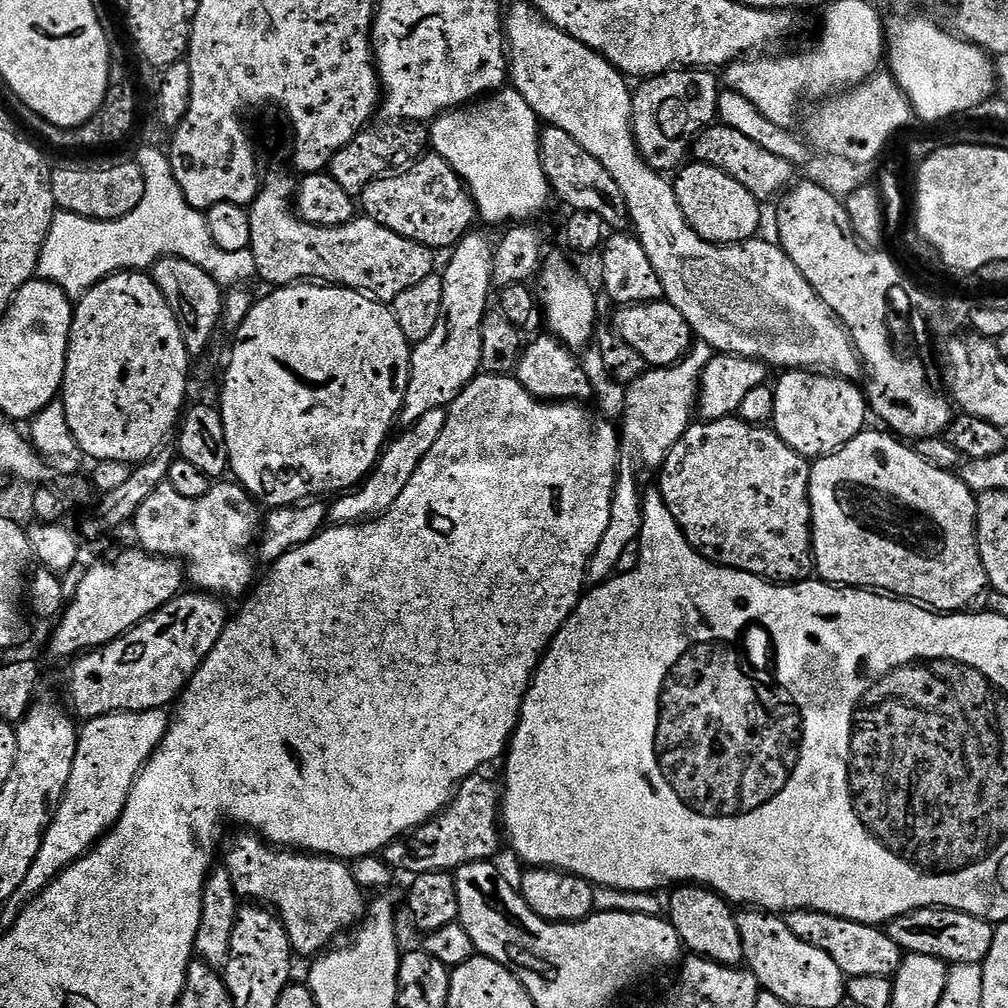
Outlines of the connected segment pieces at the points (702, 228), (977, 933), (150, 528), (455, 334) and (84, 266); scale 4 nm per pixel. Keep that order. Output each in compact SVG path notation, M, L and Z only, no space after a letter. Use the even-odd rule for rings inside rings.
M699 162L681 167L678 175L680 177L675 177L674 187L682 206L682 214L687 218L688 225L703 240L712 244L740 244L744 240L753 239L759 233L756 231L760 228L762 204L750 194L750 190L746 190L746 186L742 186L722 170Z
M919 908L913 912L907 912L897 918L889 920L886 931L890 938L894 938L896 945L908 954L926 954L944 961L949 966L957 964L983 965L984 959L990 954L990 946L994 946L994 934L996 928L989 921L978 918L974 914L959 912L953 908Z
M224 482L213 483L209 492L202 494L202 498L182 498L182 494L174 490L174 486L162 483L142 502L134 517L134 525L136 524L136 536L140 539L139 547L143 551L151 552L153 556L179 558L186 565L187 579L191 583L193 580L197 589L221 598L229 598L228 596L240 596L244 591L247 593L253 587L252 575L256 572L257 561L254 556L252 561L248 547L251 544L253 547L253 537L258 532L258 516L256 520L257 505L241 484L220 483Z
M473 230L467 236L460 239L459 244L451 249L448 265L442 269L444 281L442 282L442 315L438 318L438 326L418 345L412 348L412 365L408 375L408 385L404 395L404 406L400 409L399 423L410 426L422 418L422 414L429 410L447 409L458 398L458 394L475 380L481 371L482 360L482 326L483 318L490 311L488 295L493 295L492 283L492 254L494 251L493 241L487 240L479 230Z
M147 146L141 149L138 163L146 178L146 194L142 194L142 202L138 202L138 206L130 214L117 220L91 220L82 218L78 214L57 211L52 218L46 242L42 246L39 279L49 280L50 283L64 289L69 297L79 298L107 276L114 276L125 270L148 270L161 256L180 256L184 260L194 262L194 266L206 270L206 274L210 274L210 278L214 278L214 282L219 284L221 289L231 290L237 285L251 285L251 280L257 279L256 263L251 250L231 252L222 250L216 245L214 238L210 238L210 234L206 231L205 213L199 208L190 207L186 198L180 193L180 187L174 178L174 170L168 161L167 151Z

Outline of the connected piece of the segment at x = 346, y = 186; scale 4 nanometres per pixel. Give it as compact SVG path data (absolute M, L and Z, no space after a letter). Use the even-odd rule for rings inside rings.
M393 120L383 123L373 123L365 127L350 142L346 142L342 150L334 154L330 175L353 198L359 197L360 192L366 190L370 182L410 170L429 151L430 128L427 123L419 120Z

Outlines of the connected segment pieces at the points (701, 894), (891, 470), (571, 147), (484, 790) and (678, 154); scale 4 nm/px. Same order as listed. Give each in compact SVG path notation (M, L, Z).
M699 884L673 887L670 895L672 897L668 900L667 919L672 921L674 930L678 930L680 935L681 945L691 955L701 956L731 968L745 963L742 934L738 934L737 913L729 901L710 888L701 888Z
M879 431L859 432L850 442L846 442L846 446L842 446L836 452L831 452L828 456L819 457L812 464L808 501L812 511L812 550L815 553L814 564L818 569L819 579L823 580L825 584L875 590L877 593L891 594L893 597L903 598L909 602L923 602L941 614L968 614L973 610L983 609L988 603L990 585L986 570L982 566L980 552L972 552L972 548L968 548L968 552L964 552L964 556L956 556L956 560L952 560L952 556L944 556L944 552L948 548L948 530L946 530L948 524L968 524L968 532L976 532L977 497L964 485L964 481L956 472L938 470L938 466L930 466L930 462L923 460L915 447L909 446L903 439L897 438L887 431Z
M548 126L541 131L540 157L551 191L555 195L557 192L561 202L569 204L569 209L599 214L612 230L624 230L629 227L626 198L622 198L618 182L614 182L606 166L602 166L602 162L594 158L594 154L586 154L586 150L582 150L582 146L578 146L578 142L574 142L574 138L566 134L566 130Z
M479 771L467 776L443 812L386 845L382 853L384 861L394 870L405 868L412 876L421 876L426 872L452 872L463 864L473 864L479 860L491 861L492 855L500 848L500 840L502 844L502 788L499 783L495 784L490 777L484 775L483 771Z
M677 66L668 72L647 77L641 83L644 85L633 91L632 133L640 157L654 171L668 174L671 168L679 169L689 155L693 140L717 119L720 84L716 76L715 71L707 68Z

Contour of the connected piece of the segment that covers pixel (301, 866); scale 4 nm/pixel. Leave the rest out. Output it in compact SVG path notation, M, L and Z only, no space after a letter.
M255 834L240 835L244 836L234 837L229 842L228 849L227 844L223 849L222 867L226 870L226 874L230 874L230 882L234 882L234 890L241 901L267 906L280 917L292 943L292 951L297 957L312 958L323 953L329 945L341 939L339 936L343 932L351 933L365 919L365 889L360 888L358 882L354 882L354 874L345 861L334 860L330 856L305 854L299 850L281 850Z

